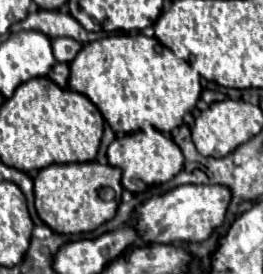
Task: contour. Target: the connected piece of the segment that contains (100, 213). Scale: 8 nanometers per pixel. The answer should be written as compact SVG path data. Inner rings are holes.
M96 161L50 165L46 169L40 169L38 175L34 177L34 195L36 195L38 217L54 233L64 233L64 235L90 233L116 215L122 195L120 169L112 165L100 165ZM100 189L114 189L114 199L110 201L102 199Z

